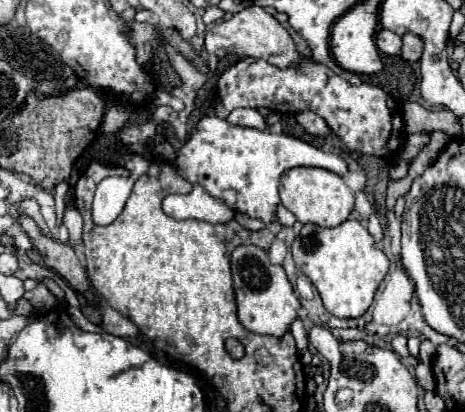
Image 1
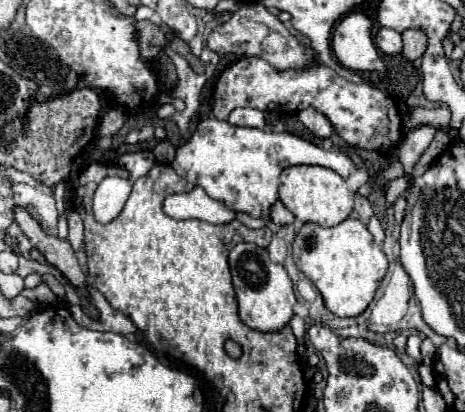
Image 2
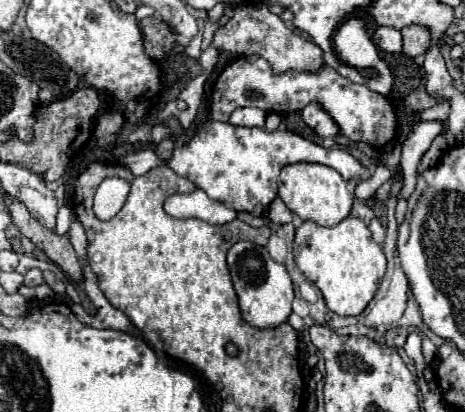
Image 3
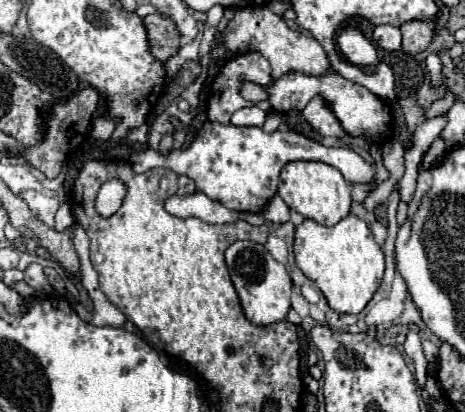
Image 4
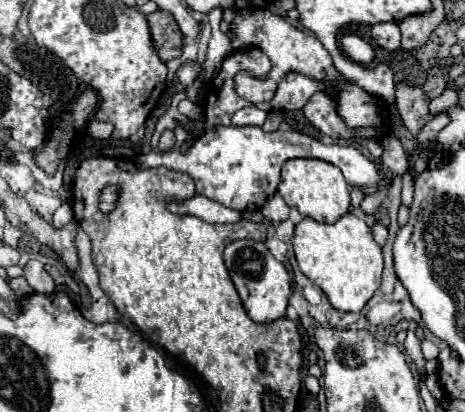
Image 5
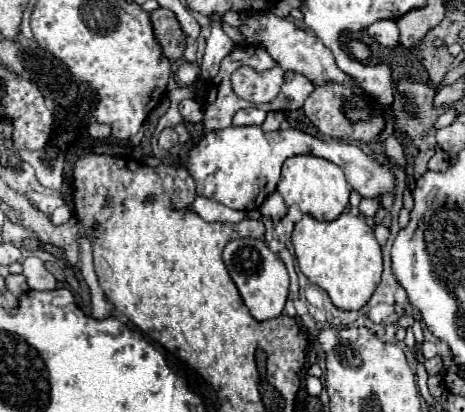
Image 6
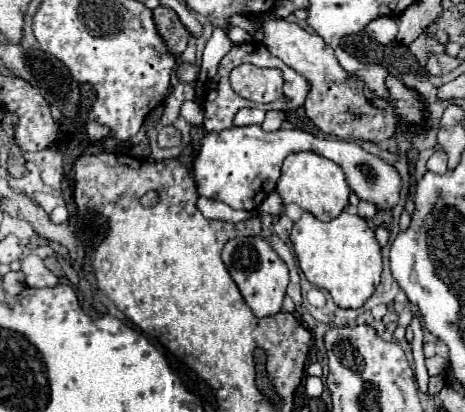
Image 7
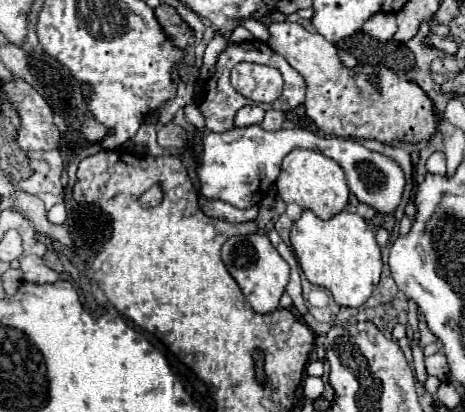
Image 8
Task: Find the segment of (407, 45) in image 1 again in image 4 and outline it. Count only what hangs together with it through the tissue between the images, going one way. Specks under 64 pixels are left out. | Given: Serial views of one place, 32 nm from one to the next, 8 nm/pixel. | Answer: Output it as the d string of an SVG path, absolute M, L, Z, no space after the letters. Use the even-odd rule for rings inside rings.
M408 22L400 30L402 30L402 50L406 54L416 56L430 46L434 24L432 22Z

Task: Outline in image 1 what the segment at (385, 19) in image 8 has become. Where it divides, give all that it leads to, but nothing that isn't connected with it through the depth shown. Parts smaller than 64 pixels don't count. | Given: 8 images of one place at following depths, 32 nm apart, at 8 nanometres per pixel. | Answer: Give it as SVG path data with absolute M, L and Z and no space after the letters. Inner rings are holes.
M382 28L382 30L376 34L376 46L378 46L380 52L384 52L384 54L388 54L388 56L396 56L396 54L400 52L402 38L396 36L394 32Z

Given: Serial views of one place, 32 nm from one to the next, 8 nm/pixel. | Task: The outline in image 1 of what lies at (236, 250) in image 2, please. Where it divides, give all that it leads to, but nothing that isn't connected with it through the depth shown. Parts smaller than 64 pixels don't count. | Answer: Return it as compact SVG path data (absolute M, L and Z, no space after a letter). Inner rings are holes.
M246 244L238 246L232 252L230 262L232 262L232 278L234 278L240 324L248 332L282 338L290 330L292 322L298 318L298 310L300 310L300 300L294 294L284 274L284 268L272 264L266 250Z

